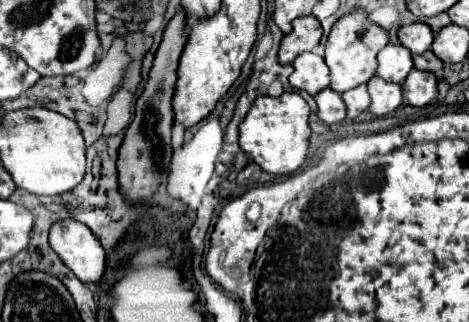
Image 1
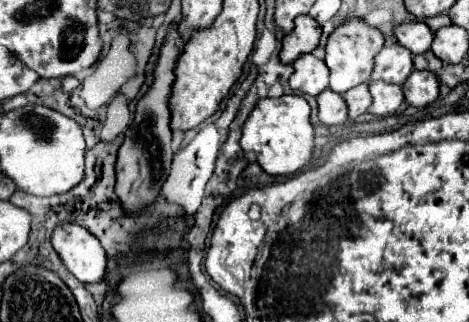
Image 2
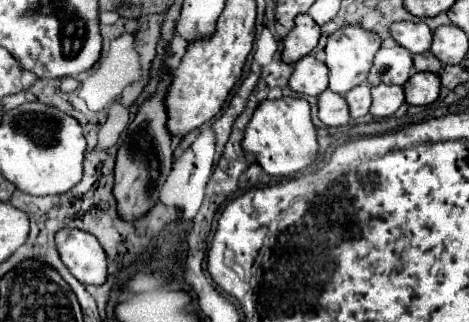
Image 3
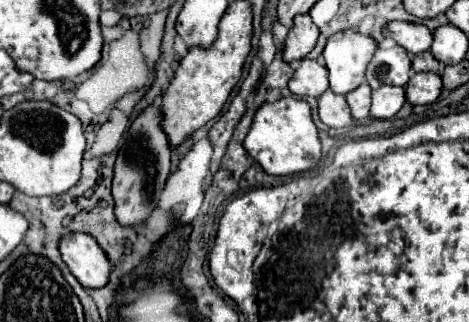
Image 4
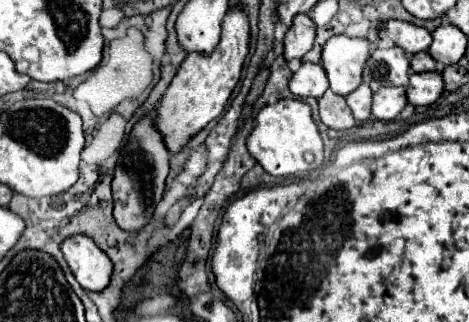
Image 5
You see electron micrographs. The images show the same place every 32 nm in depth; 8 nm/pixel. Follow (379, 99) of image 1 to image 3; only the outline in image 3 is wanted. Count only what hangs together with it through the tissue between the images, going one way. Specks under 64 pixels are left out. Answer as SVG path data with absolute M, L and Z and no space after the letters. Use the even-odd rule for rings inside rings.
M378 84L372 86L372 106L370 114L376 118L388 118L392 116L404 102L404 90L402 86L386 86Z

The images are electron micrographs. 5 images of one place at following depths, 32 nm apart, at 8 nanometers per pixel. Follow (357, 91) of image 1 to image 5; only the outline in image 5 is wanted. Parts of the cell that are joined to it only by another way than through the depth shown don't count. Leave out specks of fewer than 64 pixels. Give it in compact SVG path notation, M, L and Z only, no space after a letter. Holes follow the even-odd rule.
M360 84L354 92L350 92L346 96L346 102L354 114L354 118L358 122L364 122L364 120L370 120L372 114L370 114L370 106L372 106L372 90L368 88L368 84Z

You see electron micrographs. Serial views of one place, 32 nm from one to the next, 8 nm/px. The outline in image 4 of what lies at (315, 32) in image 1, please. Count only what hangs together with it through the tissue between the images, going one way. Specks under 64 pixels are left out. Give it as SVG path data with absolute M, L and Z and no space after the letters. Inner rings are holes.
M298 14L294 18L294 28L290 28L286 42L284 42L284 62L302 60L318 40L318 26L312 22L308 14Z

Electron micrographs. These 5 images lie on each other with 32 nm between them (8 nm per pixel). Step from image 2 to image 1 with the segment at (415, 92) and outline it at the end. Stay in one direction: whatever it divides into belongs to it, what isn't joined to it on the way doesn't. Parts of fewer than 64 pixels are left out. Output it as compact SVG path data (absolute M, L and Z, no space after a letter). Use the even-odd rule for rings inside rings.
M414 68L402 82L404 100L410 106L426 106L436 98L436 84L438 80L432 72L422 72Z

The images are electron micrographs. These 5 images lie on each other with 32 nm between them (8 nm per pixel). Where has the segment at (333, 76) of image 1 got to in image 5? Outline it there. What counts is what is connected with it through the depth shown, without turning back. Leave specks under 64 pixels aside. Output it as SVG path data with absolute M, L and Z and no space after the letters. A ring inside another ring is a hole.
M346 34L332 36L322 50L322 66L330 80L330 90L348 96L362 84L362 70L370 56L370 40Z

